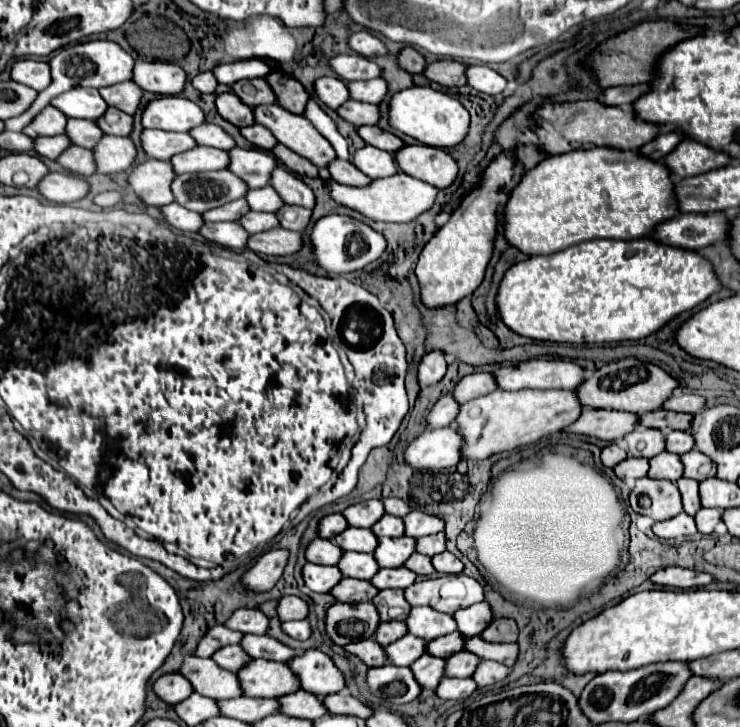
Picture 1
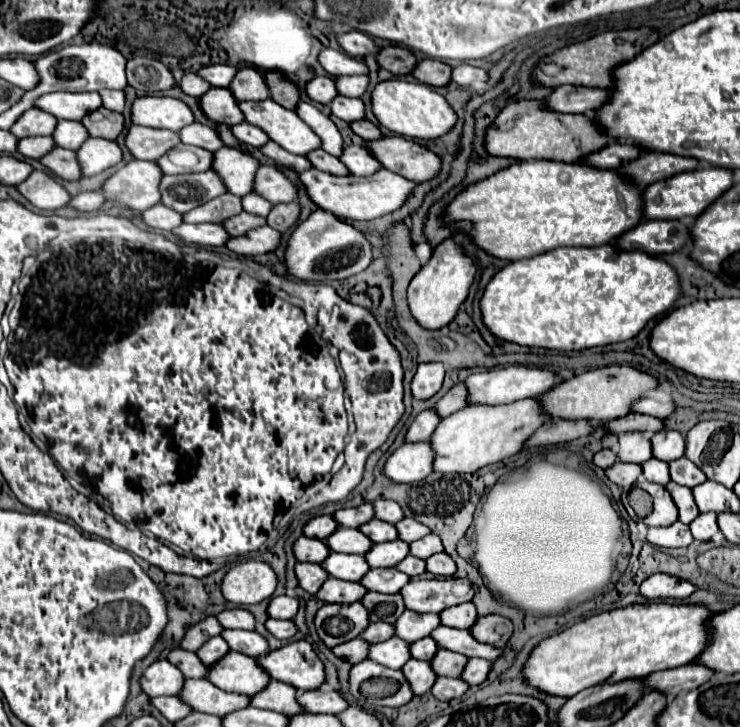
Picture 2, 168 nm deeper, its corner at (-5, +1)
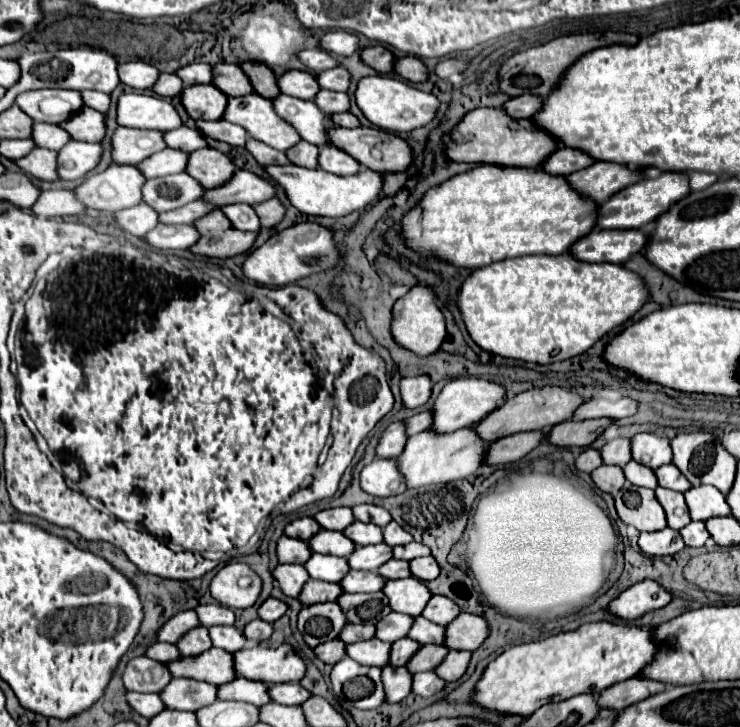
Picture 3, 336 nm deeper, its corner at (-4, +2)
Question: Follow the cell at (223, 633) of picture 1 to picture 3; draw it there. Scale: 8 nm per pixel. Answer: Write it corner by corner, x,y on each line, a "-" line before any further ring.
194,610
180,612
172,620
168,620
168,624
164,624
164,628
160,628
158,640
176,644
186,632
190,632
192,628
198,628
198,626
202,626
202,622
198,620
198,614

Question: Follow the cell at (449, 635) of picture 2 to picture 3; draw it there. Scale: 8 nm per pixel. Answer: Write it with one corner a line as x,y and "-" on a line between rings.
418,616
416,624
412,626
412,632
408,632
408,638
418,640
420,644
444,644
444,628
438,624
428,622
426,618

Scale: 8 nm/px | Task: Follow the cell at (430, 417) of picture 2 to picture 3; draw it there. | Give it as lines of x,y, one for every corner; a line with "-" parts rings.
392,422
382,434
376,454
380,458
398,458
404,452
406,442
408,442
408,434
404,428
404,422

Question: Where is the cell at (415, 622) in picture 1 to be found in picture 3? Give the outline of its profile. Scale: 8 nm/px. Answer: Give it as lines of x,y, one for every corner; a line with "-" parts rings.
390,612
376,624
376,638
394,644
400,638
406,638
410,628
414,624
414,616
400,614
400,612

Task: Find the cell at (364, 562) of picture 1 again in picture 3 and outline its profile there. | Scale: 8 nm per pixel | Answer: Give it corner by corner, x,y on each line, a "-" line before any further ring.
312,554
310,560
306,562
310,578
318,578
324,582
340,582
348,572
348,560
338,558
338,556
326,556
326,554

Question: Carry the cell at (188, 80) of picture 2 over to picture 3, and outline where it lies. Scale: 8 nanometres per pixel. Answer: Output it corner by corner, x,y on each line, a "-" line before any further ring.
162,74
160,80
156,82
156,88
152,90
160,96
180,96
184,90
184,82
176,74

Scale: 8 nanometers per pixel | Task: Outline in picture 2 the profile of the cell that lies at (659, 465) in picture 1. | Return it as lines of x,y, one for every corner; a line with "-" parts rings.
649,459
645,463
641,463
641,469
643,469
643,477
647,481
653,481
653,483
659,483
659,485
667,485
671,479
669,479
669,465
663,463
663,461
657,461
657,459

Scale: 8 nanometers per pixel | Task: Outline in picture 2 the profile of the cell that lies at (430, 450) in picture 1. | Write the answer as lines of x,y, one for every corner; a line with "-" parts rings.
405,443
383,465
387,479
399,485
423,481
433,469
433,449
429,443

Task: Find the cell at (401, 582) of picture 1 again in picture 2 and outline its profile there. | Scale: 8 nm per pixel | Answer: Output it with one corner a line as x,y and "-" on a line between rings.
369,569
369,573
365,573
359,583
365,585
367,591
399,593
407,581
409,577
397,569

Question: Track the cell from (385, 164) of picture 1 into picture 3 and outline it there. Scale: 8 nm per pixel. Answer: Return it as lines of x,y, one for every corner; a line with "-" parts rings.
328,144
320,148
320,168
338,176
350,176
350,174
358,174
362,170
362,164
356,162
338,146

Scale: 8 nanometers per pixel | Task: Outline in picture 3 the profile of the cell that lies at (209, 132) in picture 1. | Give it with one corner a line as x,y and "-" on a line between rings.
180,126
172,132
166,132
164,140
170,148
180,148
184,152
194,152
198,148
208,146
204,134
200,134
200,130
196,130
196,128
188,128
188,126

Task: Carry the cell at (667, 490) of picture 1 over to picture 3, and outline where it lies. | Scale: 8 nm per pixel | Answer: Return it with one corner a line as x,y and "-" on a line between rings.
632,486
628,490
636,490
640,492
642,496
642,502
638,508
630,510
624,506
622,502
622,494
616,496
616,510
618,510
618,516
622,518
624,524
630,524
634,528
638,528
640,532
656,532
656,530
662,530
666,528
666,514
664,514
664,508
658,504
656,496
654,496
654,490
650,488
638,488
638,486

